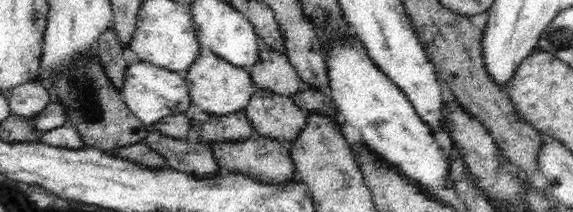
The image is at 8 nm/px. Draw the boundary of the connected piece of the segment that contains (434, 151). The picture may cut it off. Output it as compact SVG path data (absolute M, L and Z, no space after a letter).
M356 36L349 38L347 42L337 42L329 52L329 66L327 66L328 93L337 109L339 124L352 125L361 133L362 142L368 146L381 160L389 162L395 170L401 170L404 176L413 180L419 180L425 186L443 186L447 182L447 174L450 179L450 159L437 143L434 132L427 124L419 119L418 111L405 97L403 91L391 82L383 71L373 63L371 56L367 55L367 49L361 46L361 41Z

